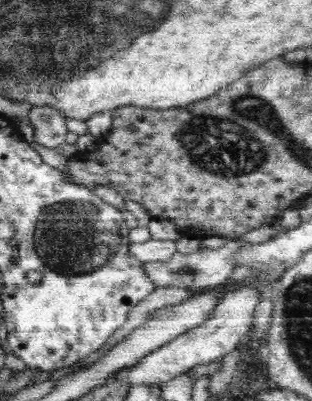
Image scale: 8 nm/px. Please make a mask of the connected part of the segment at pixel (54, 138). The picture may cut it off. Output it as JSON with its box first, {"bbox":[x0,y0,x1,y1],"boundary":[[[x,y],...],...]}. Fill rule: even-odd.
{"bbox":[28,105,66,149],"boundary":[[[48,105],[31,107],[28,111],[29,125],[34,129],[34,142],[48,149],[56,149],[65,144],[66,116]]]}

